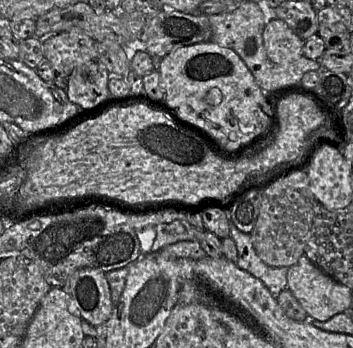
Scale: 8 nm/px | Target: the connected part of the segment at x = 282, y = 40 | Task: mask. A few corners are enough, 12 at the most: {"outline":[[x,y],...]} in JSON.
{"outline":[[285,21],[264,27],[270,61],[289,65],[303,56],[305,40]]}

